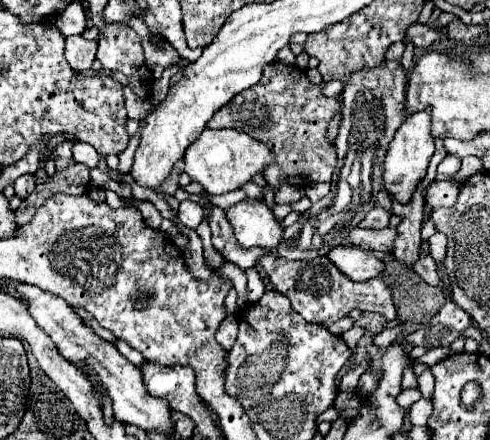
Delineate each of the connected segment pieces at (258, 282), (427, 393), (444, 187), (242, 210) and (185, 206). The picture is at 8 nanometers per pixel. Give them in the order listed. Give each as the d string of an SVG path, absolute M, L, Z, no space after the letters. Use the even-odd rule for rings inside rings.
M247 269L247 281L249 281L249 287L247 287L249 289L249 301L257 303L263 297L263 293L267 291L265 283L255 269Z
M429 367L423 371L423 375L417 379L417 383L419 383L419 389L421 389L423 397L431 397L431 395L433 395L433 383L435 383L435 377L433 377L433 373L431 373Z
M439 179L429 187L425 199L431 209L453 207L457 203L459 191L461 191L461 183L457 183L453 179Z
M243 199L225 211L227 221L233 225L235 239L243 247L263 247L271 253L277 251L283 239L281 223L273 217L271 209L257 199Z
M187 199L179 205L179 221L187 229L197 229L197 225L203 221L203 209L199 203Z

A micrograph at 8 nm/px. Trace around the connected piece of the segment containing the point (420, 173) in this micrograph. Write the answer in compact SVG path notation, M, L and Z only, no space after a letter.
M427 107L415 115L409 115L395 133L393 141L389 143L389 151L383 165L383 189L389 193L391 199L403 205L411 201L413 189L417 189L417 181L423 181L427 175L433 151L435 151L435 141L431 137L431 109Z

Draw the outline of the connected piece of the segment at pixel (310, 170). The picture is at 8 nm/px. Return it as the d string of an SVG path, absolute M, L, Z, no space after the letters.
M269 63L263 69L263 77L251 89L239 93L229 105L219 109L207 123L209 129L233 127L245 131L253 139L269 145L275 153L273 165L265 169L263 177L279 191L281 185L309 187L319 181L331 181L337 165L335 147L327 141L327 125L341 107L339 99L325 97L321 85L313 85L305 71L295 65Z

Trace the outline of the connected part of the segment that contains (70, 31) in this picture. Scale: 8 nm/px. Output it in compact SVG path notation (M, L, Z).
M71 3L67 7L67 13L61 13L55 21L55 25L61 29L65 37L69 35L81 35L87 29L87 17L81 7L81 3Z

